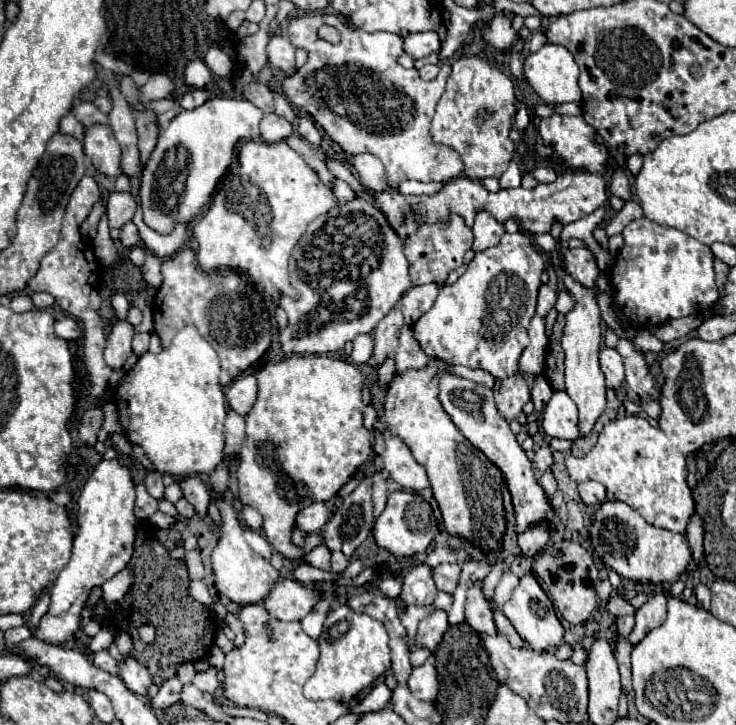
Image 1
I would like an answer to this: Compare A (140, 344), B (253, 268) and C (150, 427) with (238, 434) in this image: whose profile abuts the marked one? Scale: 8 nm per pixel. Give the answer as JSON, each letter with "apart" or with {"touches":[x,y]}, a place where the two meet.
{"A":"apart","B":"apart","C":{"touches":[224,433]}}

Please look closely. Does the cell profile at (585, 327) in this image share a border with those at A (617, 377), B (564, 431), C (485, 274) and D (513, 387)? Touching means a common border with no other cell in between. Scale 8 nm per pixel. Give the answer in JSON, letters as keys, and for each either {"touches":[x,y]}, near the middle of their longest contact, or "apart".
{"A":{"touches":[601,368]},"B":{"touches":[577,411]},"C":"apart","D":"apart"}

